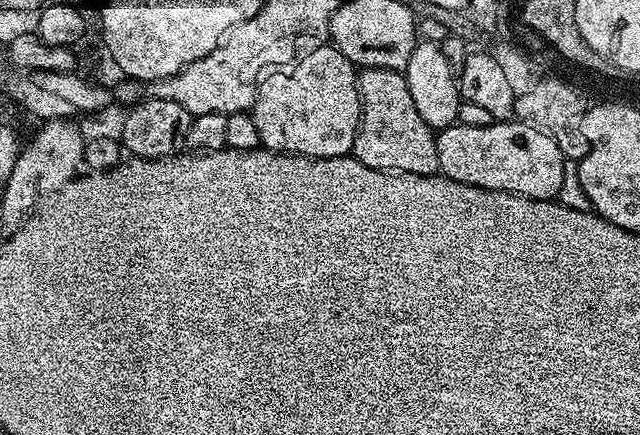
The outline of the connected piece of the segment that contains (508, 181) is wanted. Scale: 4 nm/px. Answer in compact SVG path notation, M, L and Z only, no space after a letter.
M457 122L439 129L436 145L439 175L454 182L513 192L535 200L559 197L566 157L555 141L529 126L519 122L493 122L479 128Z

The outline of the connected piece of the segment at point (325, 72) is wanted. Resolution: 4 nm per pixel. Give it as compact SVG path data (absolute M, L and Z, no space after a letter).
M331 43L306 54L287 70L272 70L259 81L256 100L250 109L254 126L258 126L258 138L271 152L287 152L294 156L313 156L325 160L335 156L347 156L354 146L356 131L360 125L360 95L356 78L358 69Z

